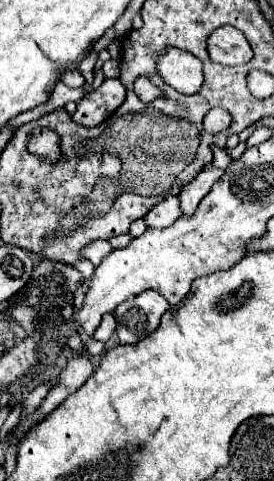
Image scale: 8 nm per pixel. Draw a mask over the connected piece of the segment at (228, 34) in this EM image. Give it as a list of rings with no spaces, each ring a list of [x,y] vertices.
[[[223,25],[209,35],[207,51],[211,61],[221,65],[243,65],[253,57],[245,35],[229,25]]]

